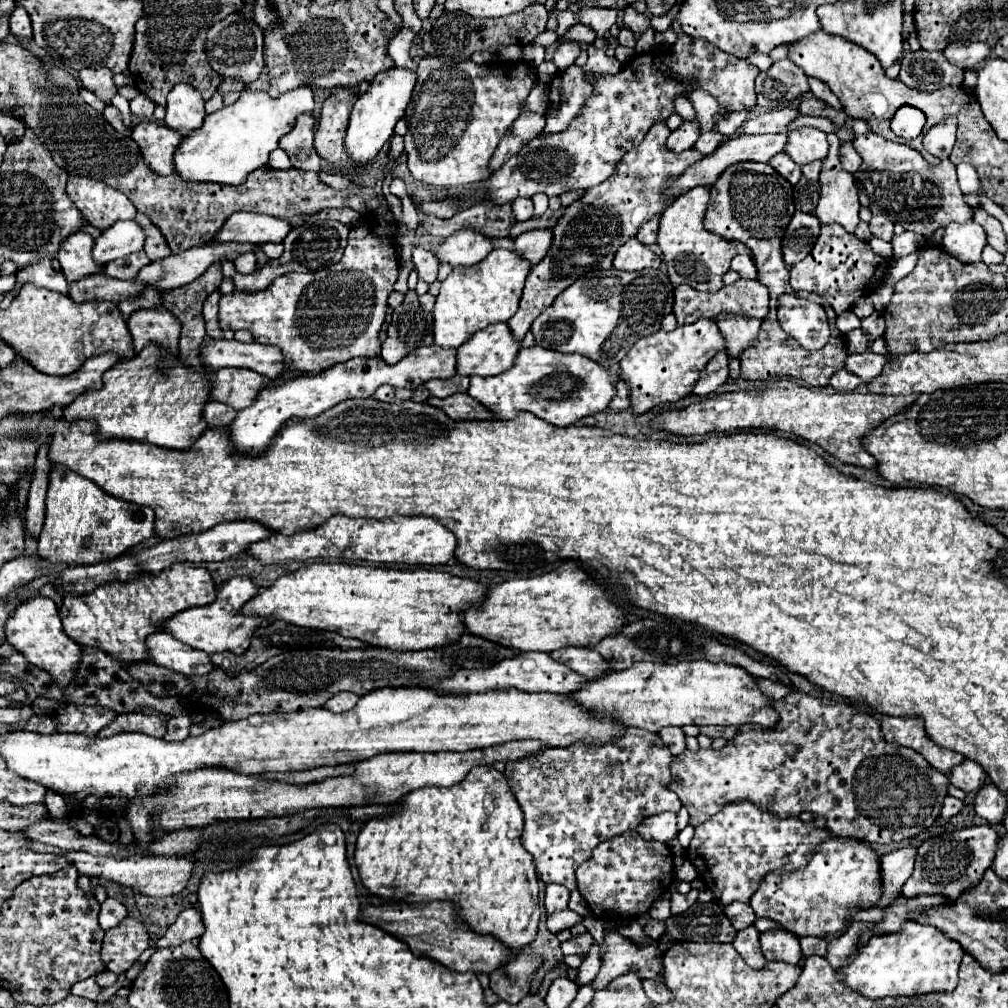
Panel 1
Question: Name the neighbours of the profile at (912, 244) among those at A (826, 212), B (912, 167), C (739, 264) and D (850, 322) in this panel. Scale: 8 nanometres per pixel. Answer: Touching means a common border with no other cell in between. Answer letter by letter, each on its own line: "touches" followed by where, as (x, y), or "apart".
A: apart
B: touches (916, 232)
C: apart
D: apart

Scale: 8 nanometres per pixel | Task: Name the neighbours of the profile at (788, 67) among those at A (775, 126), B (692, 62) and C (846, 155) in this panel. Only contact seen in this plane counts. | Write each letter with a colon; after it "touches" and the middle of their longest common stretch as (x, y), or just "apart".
A: touches (780, 107)
B: touches (754, 88)
C: apart

